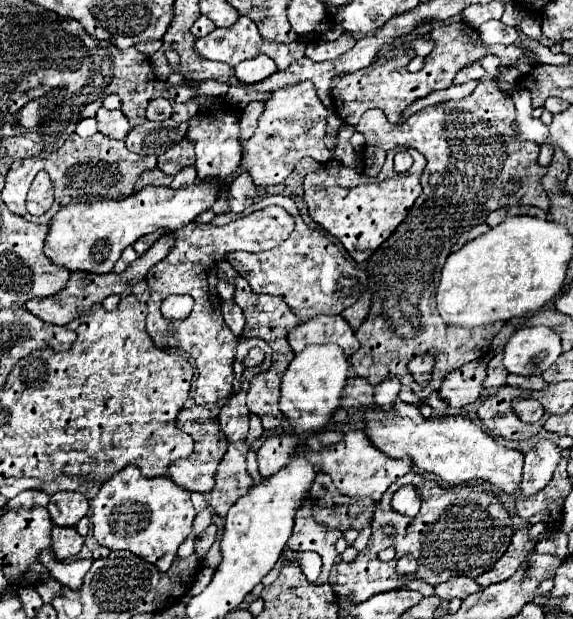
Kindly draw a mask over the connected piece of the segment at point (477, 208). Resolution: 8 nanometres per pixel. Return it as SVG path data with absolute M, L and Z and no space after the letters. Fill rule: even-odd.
M482 80L476 90L462 98L462 100L450 100L444 104L428 106L416 114L412 114L402 124L390 124L385 114L377 108L366 111L356 132L362 132L366 136L366 144L362 148L362 164L364 172L368 176L376 176L382 170L382 164L386 160L386 152L398 146L404 148L416 148L426 158L426 170L430 174L428 184L430 192L424 192L416 204L412 206L412 212L404 218L404 222L394 230L394 234L382 242L380 250L376 250L370 260L366 262L366 274L368 274L368 288L372 292L372 308L368 312L368 318L362 322L362 326L356 330L356 338L360 342L360 350L350 356L350 364L354 372L364 378L368 384L376 386L382 380L398 378L404 386L412 388L412 392L418 398L428 398L432 392L440 388L440 382L444 374L478 360L486 354L492 338L500 332L500 324L492 326L480 326L478 338L472 338L472 330L460 330L450 328L442 322L438 310L436 310L436 286L440 280L440 270L450 254L452 244L468 230L472 230L476 224L484 222L486 216L492 210L512 206L512 204L530 204L538 206L542 210L548 210L548 196L544 188L540 186L540 178L546 174L546 168L538 164L538 152L540 146L534 142L512 142L508 138L508 126L514 118L514 106L512 98L504 94L496 80ZM420 354L434 356L434 370L428 386L418 384L412 374L408 372L408 362Z

